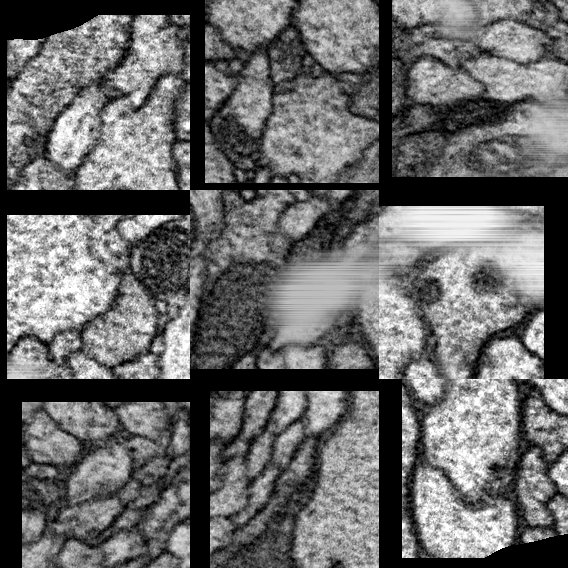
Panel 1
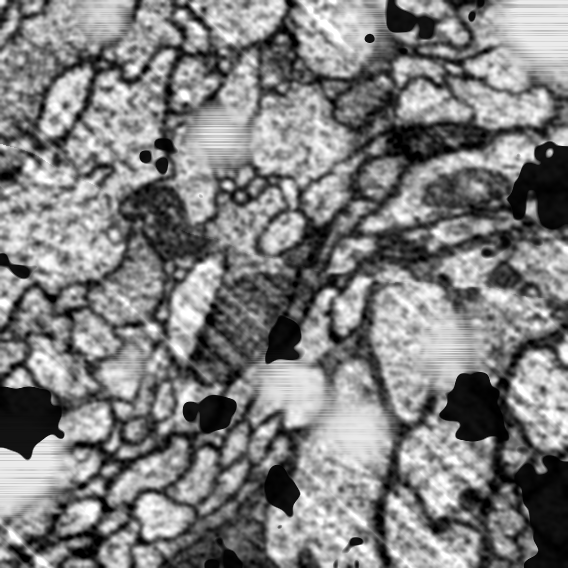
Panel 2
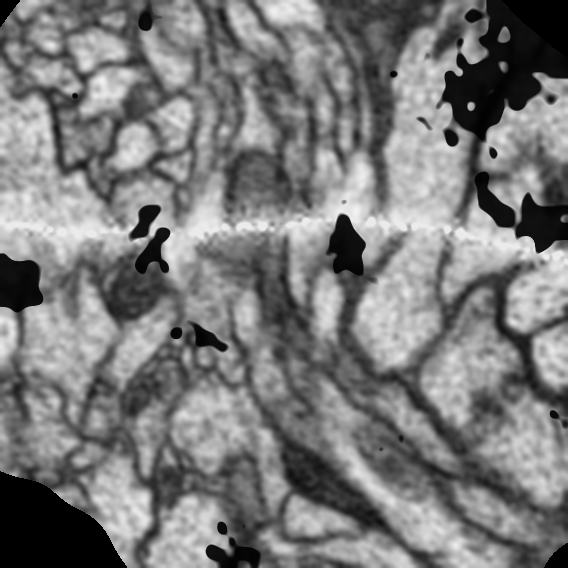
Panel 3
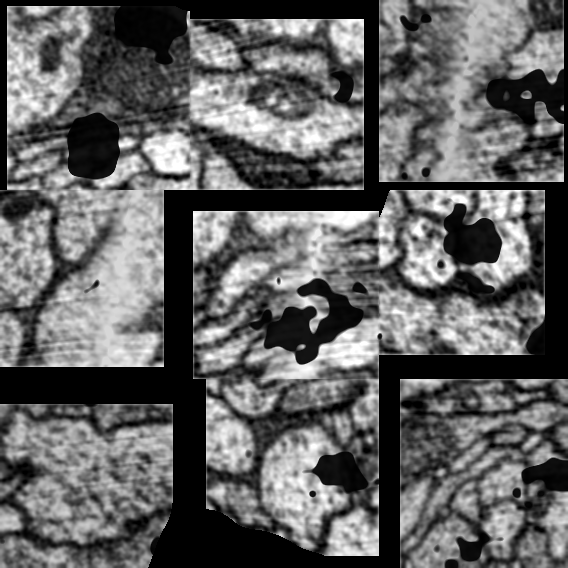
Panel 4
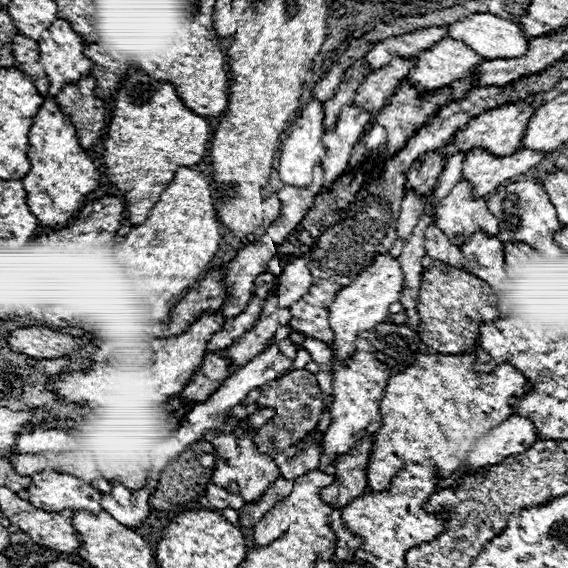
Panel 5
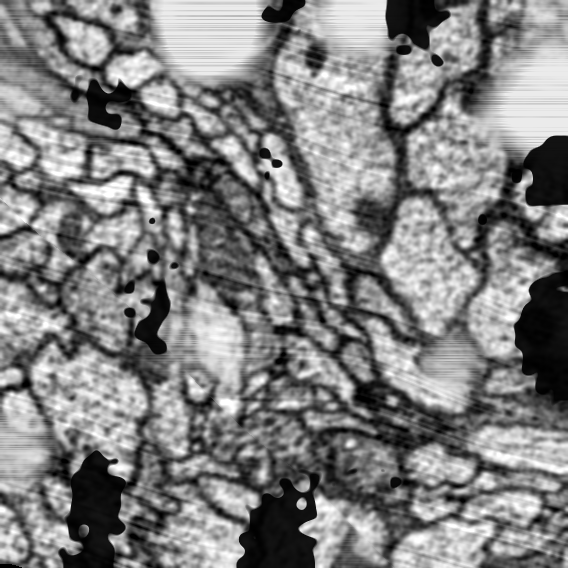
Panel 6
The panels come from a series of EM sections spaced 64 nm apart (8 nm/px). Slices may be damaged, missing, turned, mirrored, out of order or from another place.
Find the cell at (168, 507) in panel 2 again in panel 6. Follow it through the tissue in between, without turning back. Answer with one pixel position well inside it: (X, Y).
(130, 72)

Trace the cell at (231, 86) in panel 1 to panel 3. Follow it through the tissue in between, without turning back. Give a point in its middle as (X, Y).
(99, 424)

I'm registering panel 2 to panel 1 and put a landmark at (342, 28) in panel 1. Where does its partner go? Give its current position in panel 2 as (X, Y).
(336, 36)

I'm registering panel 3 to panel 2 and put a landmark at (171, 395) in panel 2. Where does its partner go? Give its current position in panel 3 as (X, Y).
(234, 126)

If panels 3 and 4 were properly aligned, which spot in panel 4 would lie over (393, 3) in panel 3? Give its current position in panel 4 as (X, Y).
(128, 75)

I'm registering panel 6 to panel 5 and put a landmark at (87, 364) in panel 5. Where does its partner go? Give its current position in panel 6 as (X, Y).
(488, 387)

